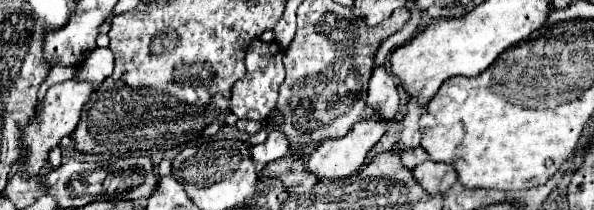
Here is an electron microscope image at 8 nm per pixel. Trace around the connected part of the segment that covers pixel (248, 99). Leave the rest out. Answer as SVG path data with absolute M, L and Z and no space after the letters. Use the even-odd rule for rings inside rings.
M254 38L246 48L246 76L240 78L232 86L230 110L238 118L246 120L266 120L270 110L276 106L278 88L284 78L284 64L282 64L282 48L276 42L262 42Z

